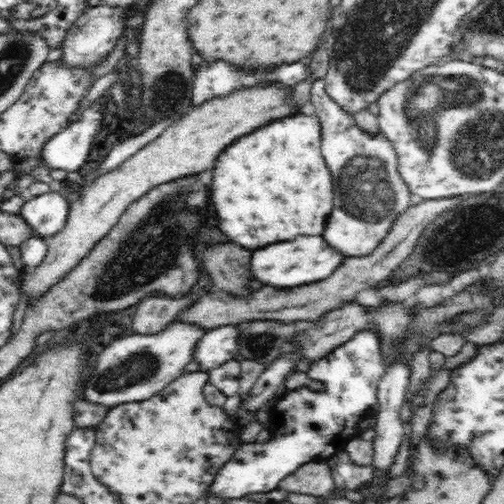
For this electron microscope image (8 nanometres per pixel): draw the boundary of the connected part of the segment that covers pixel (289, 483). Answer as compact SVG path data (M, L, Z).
M323 461L303 464L293 473L285 476L277 486L278 489L298 494L310 494L324 498L334 490L331 468Z

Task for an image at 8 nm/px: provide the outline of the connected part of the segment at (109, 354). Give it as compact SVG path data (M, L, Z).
M176 319L157 333L124 335L102 347L90 382L86 382L85 398L78 400L74 424L78 427L96 427L112 407L145 401L165 390L170 382L183 374L186 364L192 362L194 346L198 345L207 331L194 322Z

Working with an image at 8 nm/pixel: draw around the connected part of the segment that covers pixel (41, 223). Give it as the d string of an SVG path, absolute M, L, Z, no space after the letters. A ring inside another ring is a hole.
M55 189L26 200L19 214L38 237L46 239L64 228L69 206L65 196Z

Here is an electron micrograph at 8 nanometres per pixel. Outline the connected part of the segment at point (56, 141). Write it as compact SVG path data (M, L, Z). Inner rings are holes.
M102 98L98 104L91 104L80 120L70 123L44 144L40 162L49 169L60 168L67 172L79 172L88 159L91 145L101 130L104 112Z

